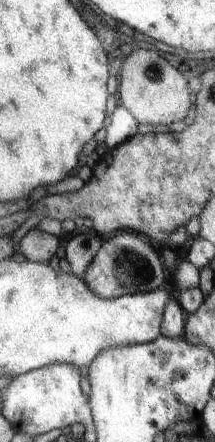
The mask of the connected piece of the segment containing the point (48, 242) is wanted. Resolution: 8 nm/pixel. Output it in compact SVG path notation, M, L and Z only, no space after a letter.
M34 227L18 241L17 251L24 256L25 260L48 265L48 261L54 256L56 248L58 248L56 236L40 232Z

